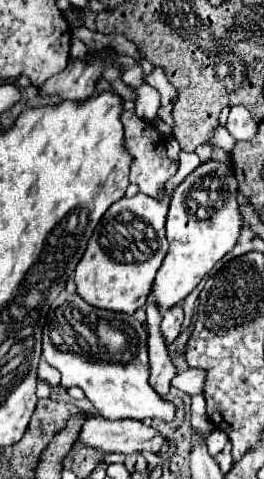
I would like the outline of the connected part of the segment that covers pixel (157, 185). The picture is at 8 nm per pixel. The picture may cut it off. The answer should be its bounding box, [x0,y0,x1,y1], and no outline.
[122,111,178,199]

